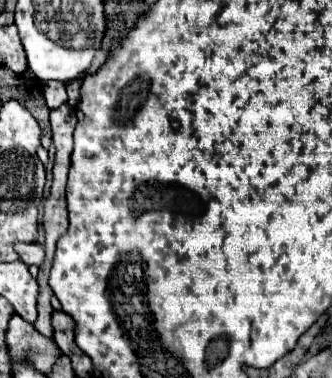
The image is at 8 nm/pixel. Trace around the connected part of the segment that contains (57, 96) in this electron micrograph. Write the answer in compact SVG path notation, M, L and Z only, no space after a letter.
M46 81L46 83L44 83L44 99L46 99L46 105L48 105L50 111L52 111L56 105L66 103L68 95L66 95L64 83L60 83L60 81Z

